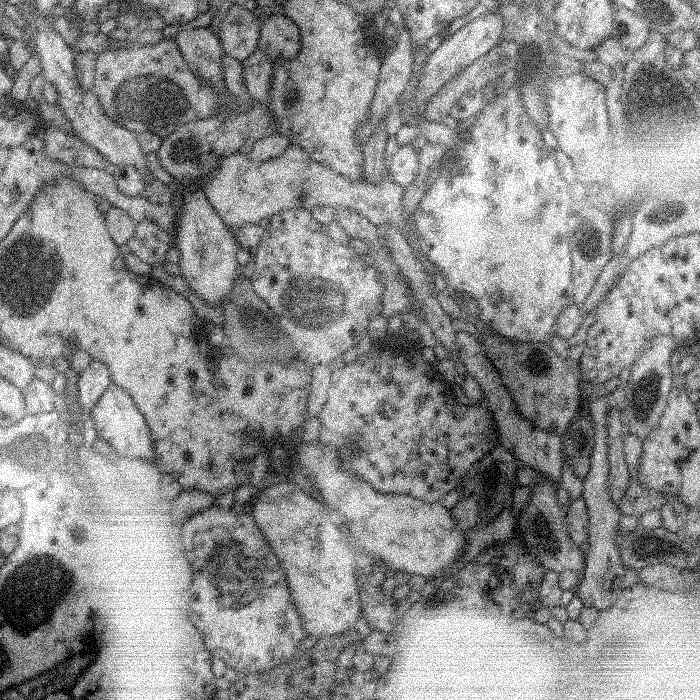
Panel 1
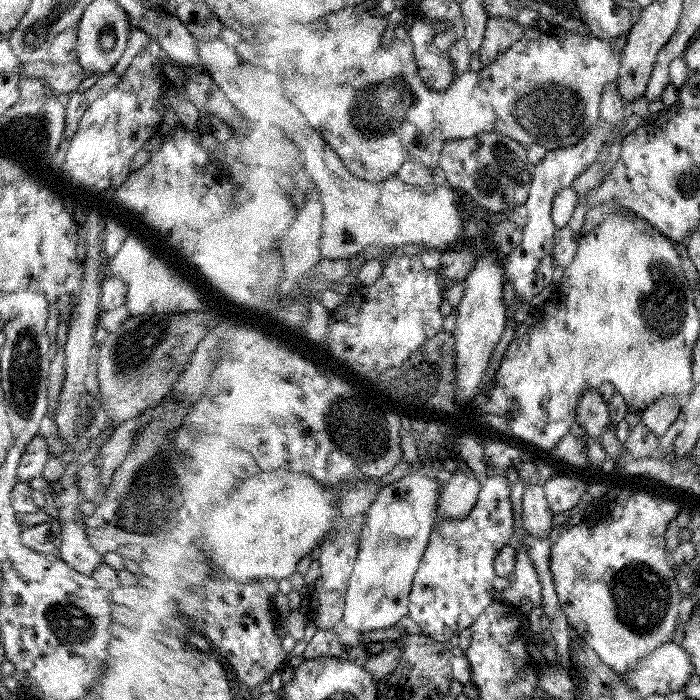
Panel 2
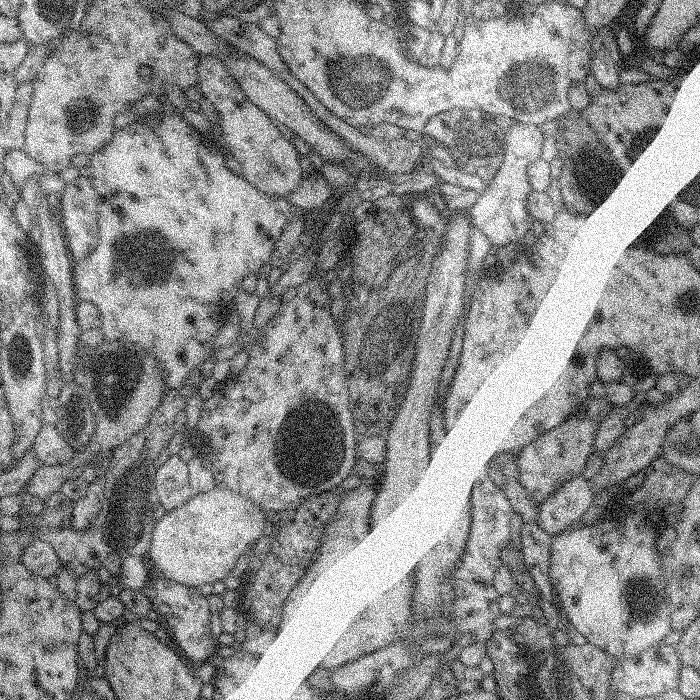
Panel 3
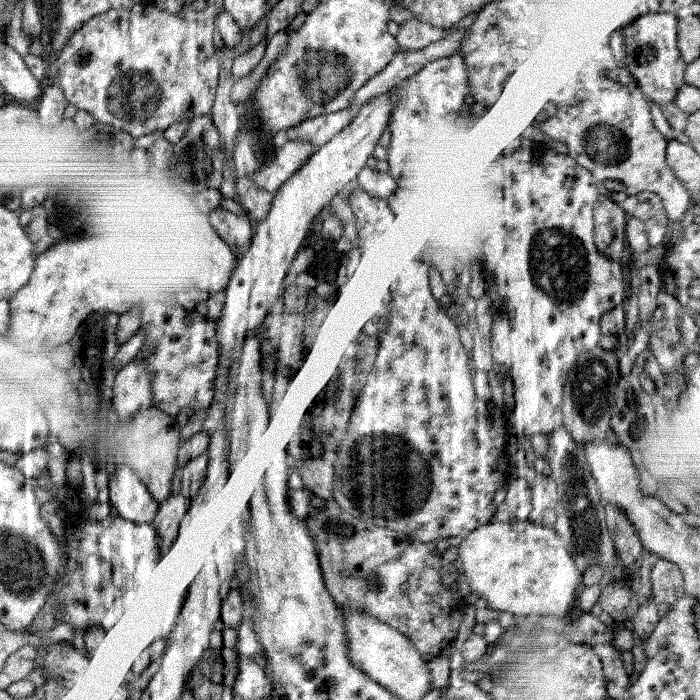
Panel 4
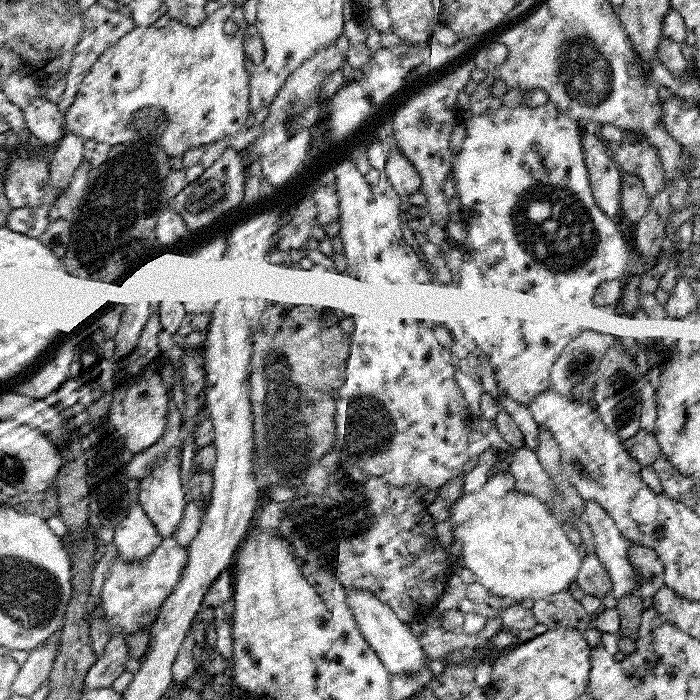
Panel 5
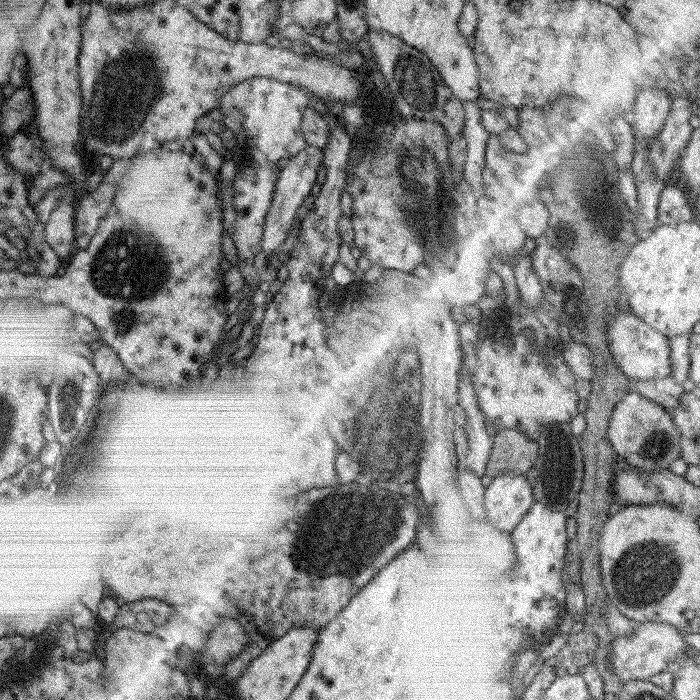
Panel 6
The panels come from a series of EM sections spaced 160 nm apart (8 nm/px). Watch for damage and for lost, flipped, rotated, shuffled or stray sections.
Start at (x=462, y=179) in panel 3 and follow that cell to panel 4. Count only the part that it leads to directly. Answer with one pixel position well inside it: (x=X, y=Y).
(x=291, y=157)

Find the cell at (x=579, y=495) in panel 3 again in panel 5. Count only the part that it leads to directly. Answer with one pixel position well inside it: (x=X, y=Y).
(x=137, y=539)

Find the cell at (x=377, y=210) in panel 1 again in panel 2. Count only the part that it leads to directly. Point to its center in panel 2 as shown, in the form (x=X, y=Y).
(x=355, y=216)

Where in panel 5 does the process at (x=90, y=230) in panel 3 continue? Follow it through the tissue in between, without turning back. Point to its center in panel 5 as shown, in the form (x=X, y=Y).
(x=606, y=178)

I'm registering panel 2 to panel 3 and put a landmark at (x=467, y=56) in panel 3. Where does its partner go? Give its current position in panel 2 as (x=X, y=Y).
(x=484, y=71)

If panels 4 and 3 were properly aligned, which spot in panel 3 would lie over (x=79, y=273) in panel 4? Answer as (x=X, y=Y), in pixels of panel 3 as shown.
(x=647, y=300)

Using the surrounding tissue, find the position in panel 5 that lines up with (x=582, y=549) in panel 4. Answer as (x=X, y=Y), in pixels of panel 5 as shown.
(x=556, y=530)

